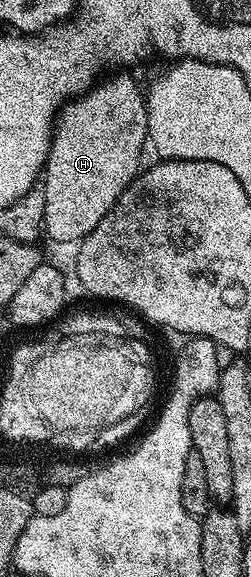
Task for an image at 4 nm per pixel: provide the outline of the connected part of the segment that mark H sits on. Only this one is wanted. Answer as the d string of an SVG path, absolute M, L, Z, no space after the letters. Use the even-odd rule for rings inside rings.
M118 72L115 78L110 78L106 83L95 84L90 87L84 94L79 94L70 99L69 102L63 105L62 109L58 111L57 119L54 123L52 137L50 140L50 151L46 157L46 169L44 177L40 182L40 189L44 192L44 224L42 225L45 237L51 238L54 242L71 242L77 244L82 239L87 238L96 228L96 224L100 224L100 220L104 220L104 216L108 213L115 204L118 203L118 197L124 191L130 189L131 182L138 177L142 162L142 149L147 149L148 139L146 137L146 129L148 128L148 116L146 115L146 99L144 97L143 87L138 87L138 82L134 78L129 78L129 73Z

